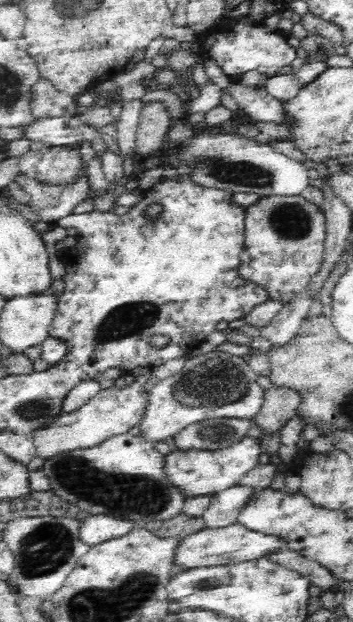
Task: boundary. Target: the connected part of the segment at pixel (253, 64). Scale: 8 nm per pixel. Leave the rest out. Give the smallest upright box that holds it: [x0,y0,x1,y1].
[198,19,297,81]

